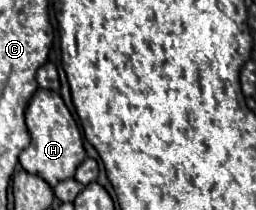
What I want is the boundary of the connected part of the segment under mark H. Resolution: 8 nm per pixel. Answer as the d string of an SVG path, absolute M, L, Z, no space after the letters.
M38 88L34 96L30 98L26 106L26 128L30 132L30 146L20 154L20 164L28 174L42 176L52 188L66 180L72 178L76 168L82 164L86 158L84 146L82 146L82 136L78 130L78 124L74 122L72 114L68 112L64 100L60 98L58 92L50 92L44 88Z

